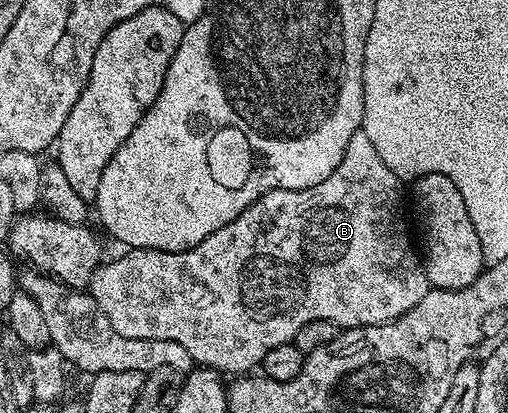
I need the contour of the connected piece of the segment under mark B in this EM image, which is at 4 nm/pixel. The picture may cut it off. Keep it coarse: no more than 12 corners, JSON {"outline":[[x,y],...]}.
{"outline":[[361,129],[310,189],[185,251],[101,262],[122,337],[259,368],[306,321],[426,297],[406,191]]}

